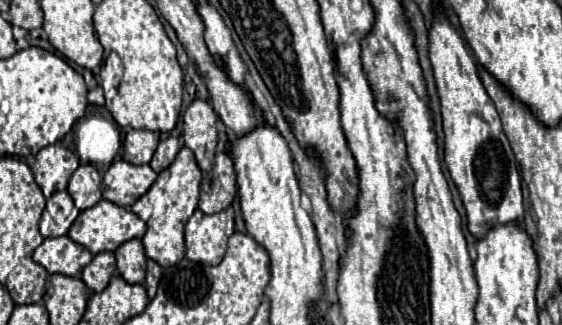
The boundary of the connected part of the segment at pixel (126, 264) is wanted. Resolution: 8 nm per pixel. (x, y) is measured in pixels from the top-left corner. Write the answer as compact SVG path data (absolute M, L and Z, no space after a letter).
M141 239L125 241L117 251L117 269L127 283L143 283L145 281L145 249Z

